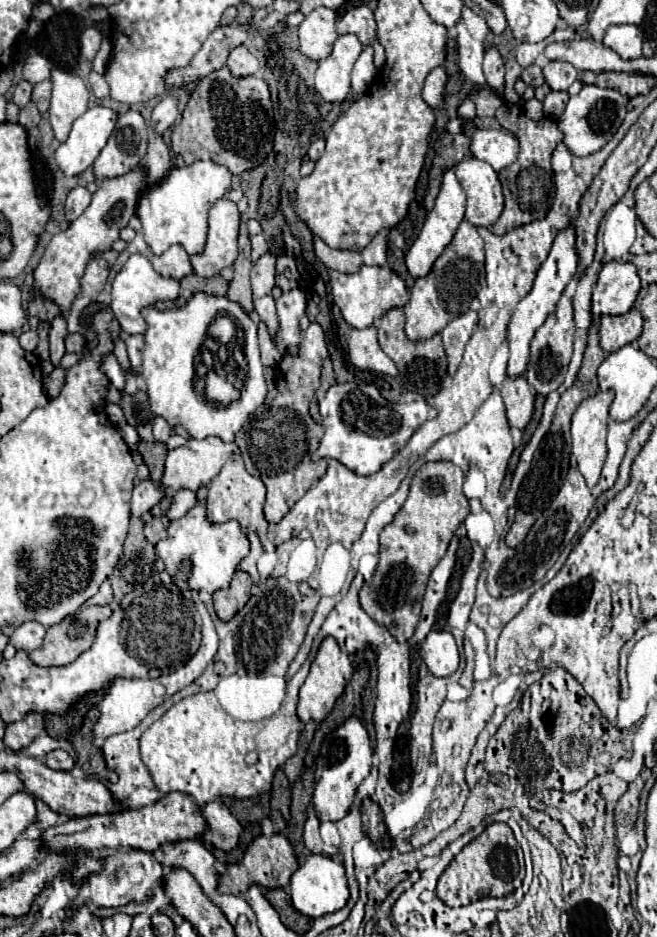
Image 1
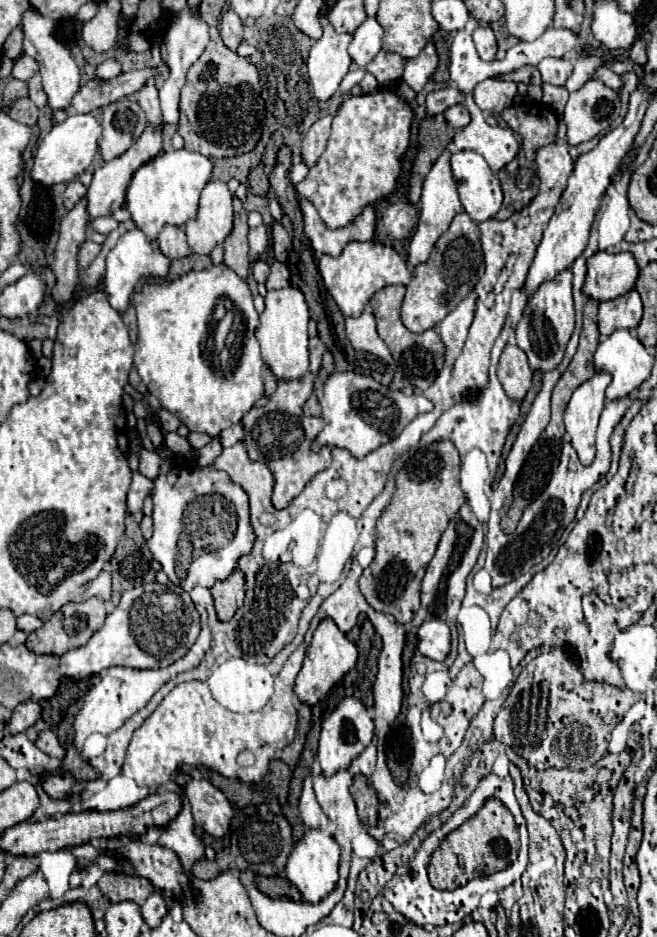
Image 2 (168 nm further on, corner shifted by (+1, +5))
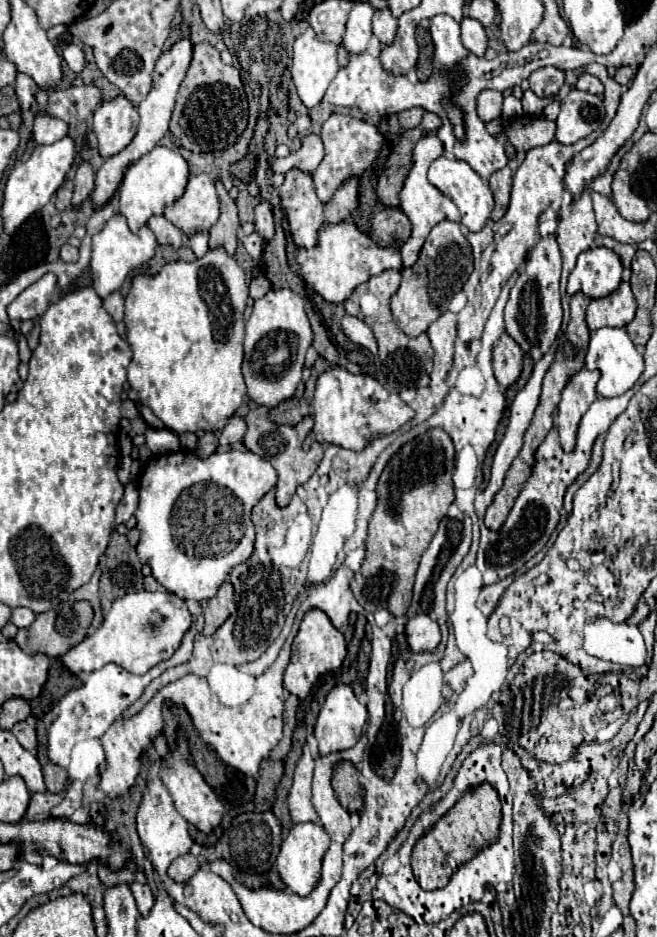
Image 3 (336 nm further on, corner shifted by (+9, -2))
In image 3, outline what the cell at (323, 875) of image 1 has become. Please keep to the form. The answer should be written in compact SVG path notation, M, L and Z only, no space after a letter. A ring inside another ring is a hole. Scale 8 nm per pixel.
M296 823L288 831L288 837L284 839L278 861L276 861L278 873L280 873L282 881L286 883L286 887L292 889L300 897L310 895L320 881L322 861L324 861L328 847L330 847L330 839L328 839L326 831L322 829L322 825L318 825L318 823Z

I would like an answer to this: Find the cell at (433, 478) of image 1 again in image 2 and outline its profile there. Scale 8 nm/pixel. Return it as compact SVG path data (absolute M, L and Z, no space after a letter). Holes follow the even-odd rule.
M450 440L418 448L396 474L396 490L376 524L376 558L360 576L366 602L408 624L420 608L420 584L450 518L466 502L460 488L460 456Z

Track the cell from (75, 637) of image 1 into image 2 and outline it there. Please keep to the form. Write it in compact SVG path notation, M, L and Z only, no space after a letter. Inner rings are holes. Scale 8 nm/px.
M88 598L84 602L68 602L58 612L54 612L52 618L42 624L42 628L28 634L26 648L32 650L34 654L62 656L74 648L84 646L92 638L92 634L102 626L104 618L106 618L106 610L104 610L104 602L100 598Z

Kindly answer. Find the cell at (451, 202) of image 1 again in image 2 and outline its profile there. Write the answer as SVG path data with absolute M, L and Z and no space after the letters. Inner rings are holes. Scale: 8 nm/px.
M444 150L440 154L440 158L434 162L434 166L430 168L430 172L426 174L424 186L422 186L422 198L420 198L420 222L418 228L410 240L410 248L408 248L408 264L410 266L418 266L424 260L428 260L434 242L440 238L442 232L448 230L448 224L452 222L452 218L462 212L462 204L456 192L456 184L452 178L452 170L450 170L450 150Z

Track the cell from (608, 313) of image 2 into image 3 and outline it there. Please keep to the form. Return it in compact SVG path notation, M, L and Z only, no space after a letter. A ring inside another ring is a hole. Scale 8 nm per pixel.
M622 283L614 293L602 299L592 299L586 311L590 333L600 327L626 327L634 319L636 301L628 283Z

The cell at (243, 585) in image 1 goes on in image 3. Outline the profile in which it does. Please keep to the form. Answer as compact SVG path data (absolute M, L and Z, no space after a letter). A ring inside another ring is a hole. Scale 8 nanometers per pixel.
M228 581L222 583L216 597L204 599L200 605L202 605L202 613L206 617L206 625L204 625L202 633L212 635L230 617L230 613L236 609L232 583L228 583Z

